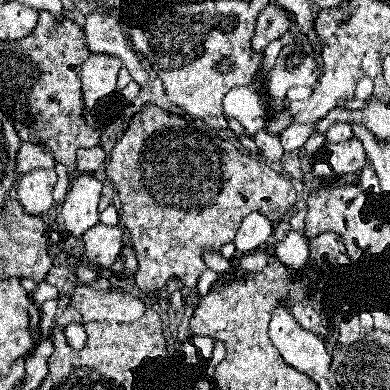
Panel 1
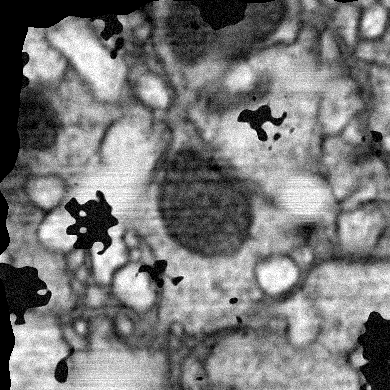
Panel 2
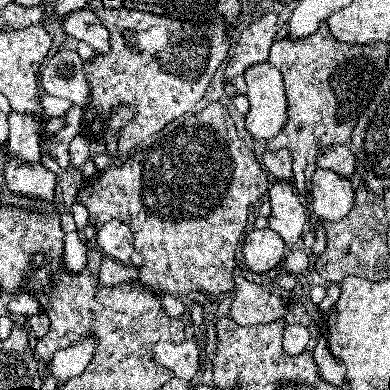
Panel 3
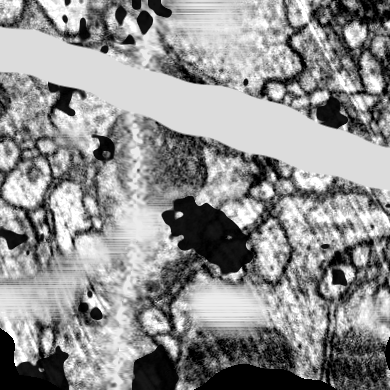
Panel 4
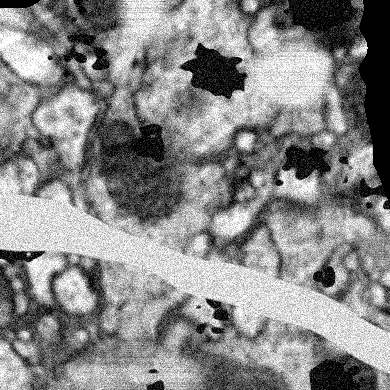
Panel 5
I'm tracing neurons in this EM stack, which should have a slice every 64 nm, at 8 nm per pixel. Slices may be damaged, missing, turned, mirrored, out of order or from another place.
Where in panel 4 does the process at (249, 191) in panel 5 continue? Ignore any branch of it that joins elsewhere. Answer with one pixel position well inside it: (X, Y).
(262, 190)

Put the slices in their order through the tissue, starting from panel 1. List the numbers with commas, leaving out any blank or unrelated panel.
1, 3, 2, 4, 5

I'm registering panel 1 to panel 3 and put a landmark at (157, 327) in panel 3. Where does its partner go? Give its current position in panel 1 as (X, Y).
(213, 318)

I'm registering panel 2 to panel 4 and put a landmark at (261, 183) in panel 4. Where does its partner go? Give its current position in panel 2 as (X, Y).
(302, 244)

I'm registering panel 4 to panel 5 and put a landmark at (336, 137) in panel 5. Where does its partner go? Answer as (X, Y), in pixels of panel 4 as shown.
(366, 97)

